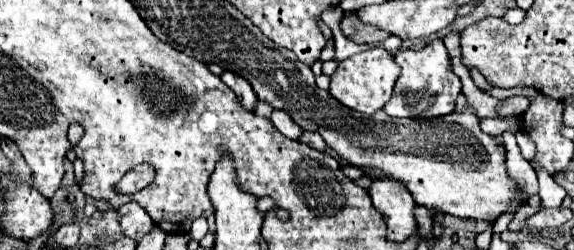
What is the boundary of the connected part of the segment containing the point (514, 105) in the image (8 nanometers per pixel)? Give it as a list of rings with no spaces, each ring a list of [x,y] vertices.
[[[513,96],[513,98],[507,100],[507,104],[505,104],[503,110],[499,108],[499,116],[501,116],[501,114],[505,114],[505,116],[523,114],[527,108],[529,108],[529,100],[527,100],[525,96]]]

